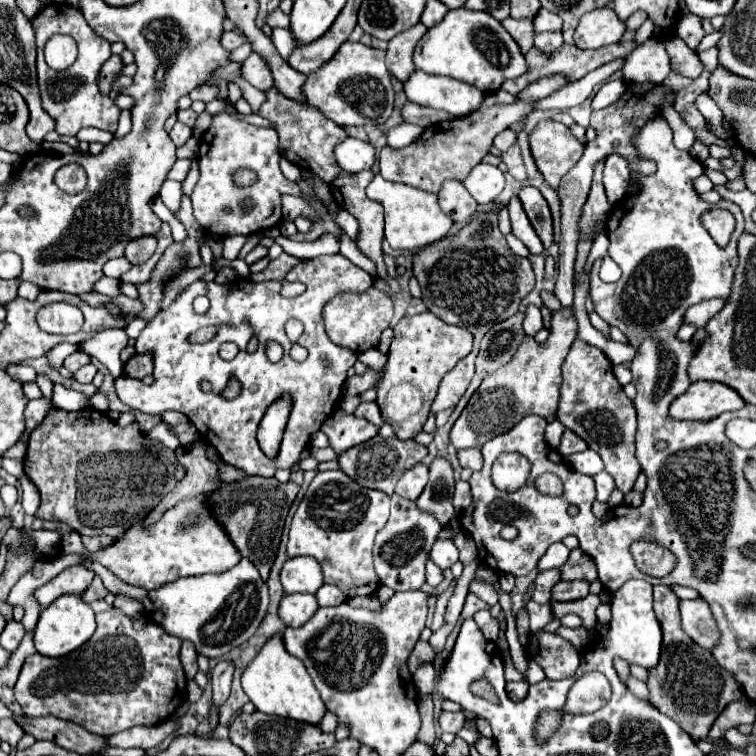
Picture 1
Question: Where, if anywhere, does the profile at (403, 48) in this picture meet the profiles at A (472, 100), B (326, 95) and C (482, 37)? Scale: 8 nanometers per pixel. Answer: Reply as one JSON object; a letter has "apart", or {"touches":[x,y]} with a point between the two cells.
{"A":{"touches":[408,76]},"B":{"touches":[385,64]},"C":{"touches":[415,47]}}

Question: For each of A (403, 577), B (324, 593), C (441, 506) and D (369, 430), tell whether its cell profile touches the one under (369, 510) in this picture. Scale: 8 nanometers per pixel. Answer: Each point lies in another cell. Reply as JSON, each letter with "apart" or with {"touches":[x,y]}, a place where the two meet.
{"A":{"touches":[373,543]},"B":{"touches":[338,587]},"C":"apart","D":"apart"}

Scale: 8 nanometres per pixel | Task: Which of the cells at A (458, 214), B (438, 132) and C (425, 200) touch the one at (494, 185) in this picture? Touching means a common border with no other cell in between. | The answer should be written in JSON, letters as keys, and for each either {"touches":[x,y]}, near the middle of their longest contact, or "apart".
{"A":{"touches":[469,193]},"B":{"touches":[471,171]},"C":"apart"}

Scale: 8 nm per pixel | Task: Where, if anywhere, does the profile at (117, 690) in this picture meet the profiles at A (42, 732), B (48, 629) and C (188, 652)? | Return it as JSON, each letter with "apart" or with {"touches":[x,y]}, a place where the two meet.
{"A":{"touches":[67,720]},"B":{"touches":[76,648]},"C":{"touches":[180,661]}}

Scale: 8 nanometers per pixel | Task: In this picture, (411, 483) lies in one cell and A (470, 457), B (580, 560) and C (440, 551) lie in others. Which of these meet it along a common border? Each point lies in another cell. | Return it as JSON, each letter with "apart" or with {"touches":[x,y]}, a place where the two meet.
{"A":"apart","B":"apart","C":"apart"}

